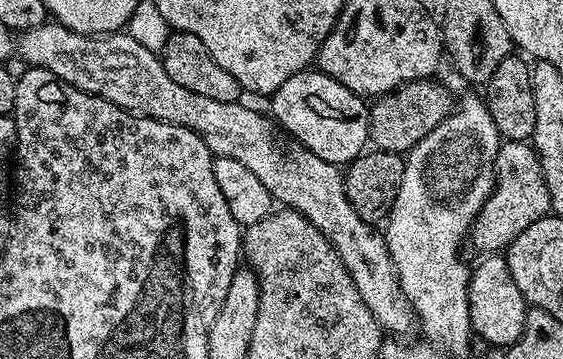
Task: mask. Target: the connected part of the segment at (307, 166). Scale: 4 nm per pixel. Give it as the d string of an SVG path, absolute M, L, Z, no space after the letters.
M45 21L19 36L18 55L25 59L28 67L46 69L54 73L54 77L58 77L61 83L69 83L74 85L74 89L82 89L86 93L102 97L118 105L123 111L190 129L198 137L202 137L202 141L210 148L213 156L230 157L230 161L239 161L246 165L246 169L250 169L250 173L254 173L254 177L258 177L258 181L266 185L266 189L277 204L306 216L326 236L338 253L342 265L350 273L358 293L362 293L366 307L380 322L381 328L387 334L388 331L392 334L389 336L408 337L404 335L410 334L412 327L414 331L418 320L416 314L412 312L411 303L400 288L396 266L392 254L388 252L388 243L373 224L362 221L362 217L354 213L353 200L348 199L348 191L344 188L344 175L340 172L343 170L337 164L322 161L322 157L303 149L295 149L296 151L287 155L280 148L280 143L272 132L273 124L267 118L264 120L254 108L243 107L243 102L214 101L210 97L202 97L202 93L190 93L190 89L182 89L182 85L178 85L178 81L174 81L170 73L166 73L163 58L157 52L146 49L145 45L140 45L129 33L82 35L66 29L61 23Z

